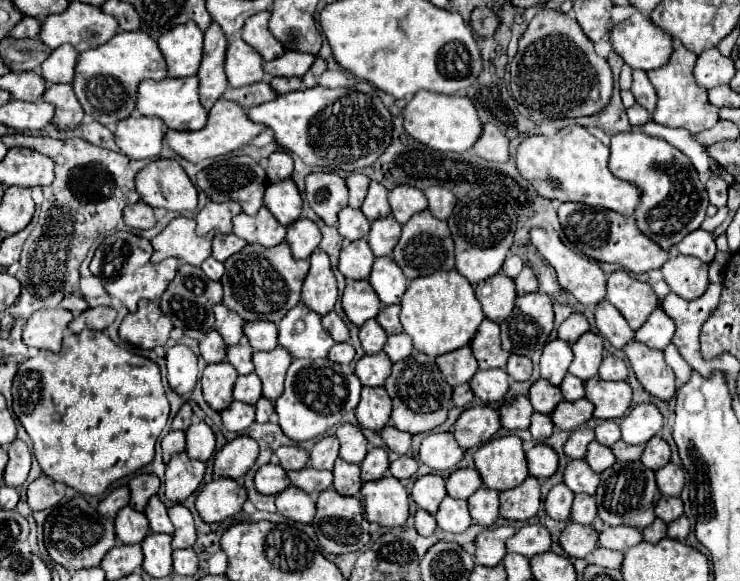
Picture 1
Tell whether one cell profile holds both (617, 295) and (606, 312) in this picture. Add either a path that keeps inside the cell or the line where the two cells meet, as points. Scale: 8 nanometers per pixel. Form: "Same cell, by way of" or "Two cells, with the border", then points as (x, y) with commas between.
Two cells, with the border (605, 300), (608, 300), (620, 311), (628, 322), (630, 329), (634, 330)

